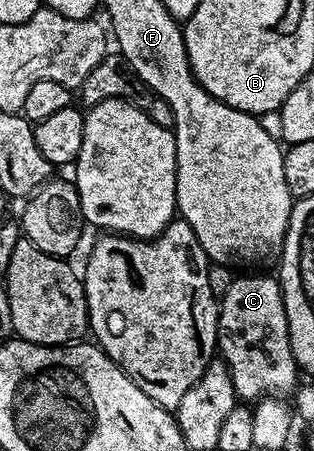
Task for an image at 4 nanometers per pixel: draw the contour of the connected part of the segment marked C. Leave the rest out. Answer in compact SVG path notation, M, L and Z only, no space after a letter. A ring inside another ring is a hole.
M243 272L232 277L229 288L218 299L219 303L219 341L217 354L229 368L229 376L233 380L236 399L247 404L255 404L263 398L287 396L296 389L295 370L297 363L291 347L289 336L289 320L285 312L283 287L279 285L278 277L263 272Z

